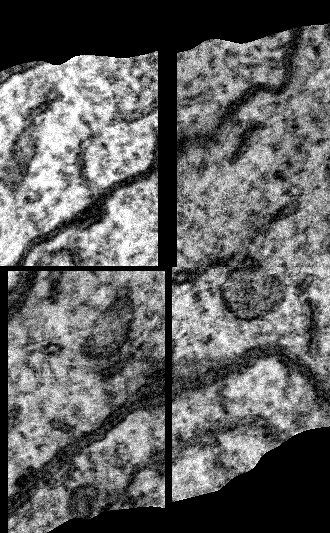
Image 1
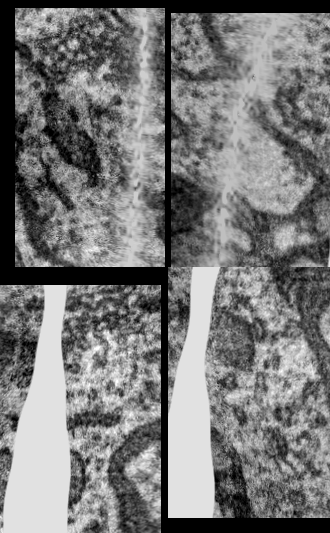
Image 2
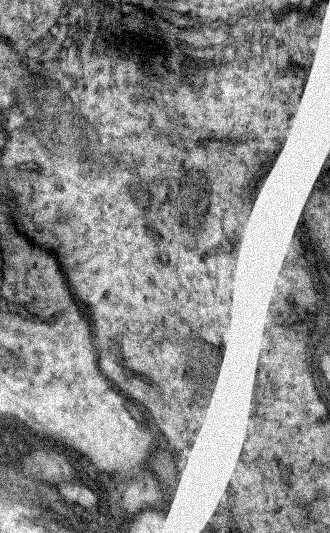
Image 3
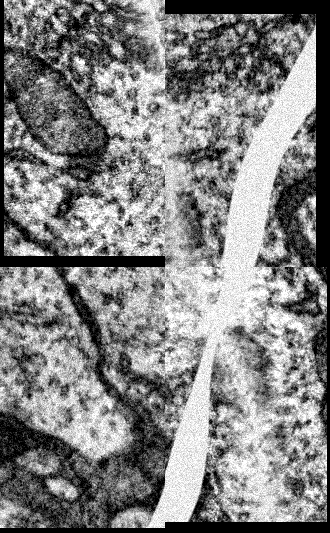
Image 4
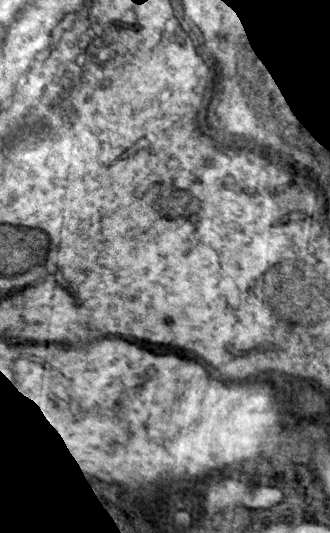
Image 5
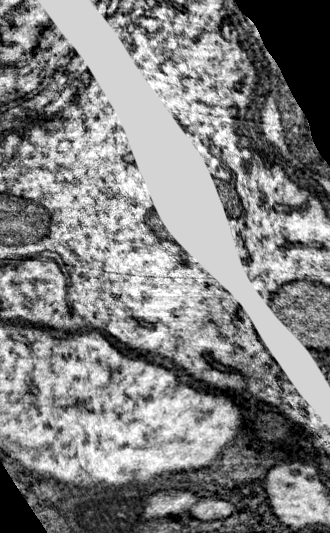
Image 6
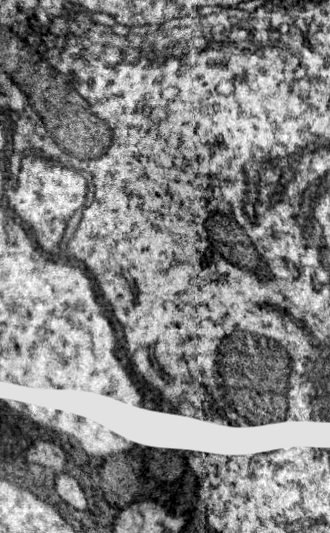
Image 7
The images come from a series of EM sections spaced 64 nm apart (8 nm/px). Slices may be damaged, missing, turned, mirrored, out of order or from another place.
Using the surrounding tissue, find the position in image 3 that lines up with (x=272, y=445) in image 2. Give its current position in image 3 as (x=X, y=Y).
(x=277, y=474)

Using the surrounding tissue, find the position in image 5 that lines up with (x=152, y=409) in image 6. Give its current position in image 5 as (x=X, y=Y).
(x=191, y=401)

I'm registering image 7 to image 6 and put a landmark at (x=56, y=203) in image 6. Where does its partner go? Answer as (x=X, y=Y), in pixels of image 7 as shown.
(x=127, y=138)

